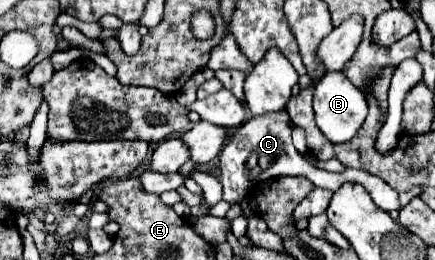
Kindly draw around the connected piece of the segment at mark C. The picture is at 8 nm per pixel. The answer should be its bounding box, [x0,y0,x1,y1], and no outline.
[218,111,402,213]

